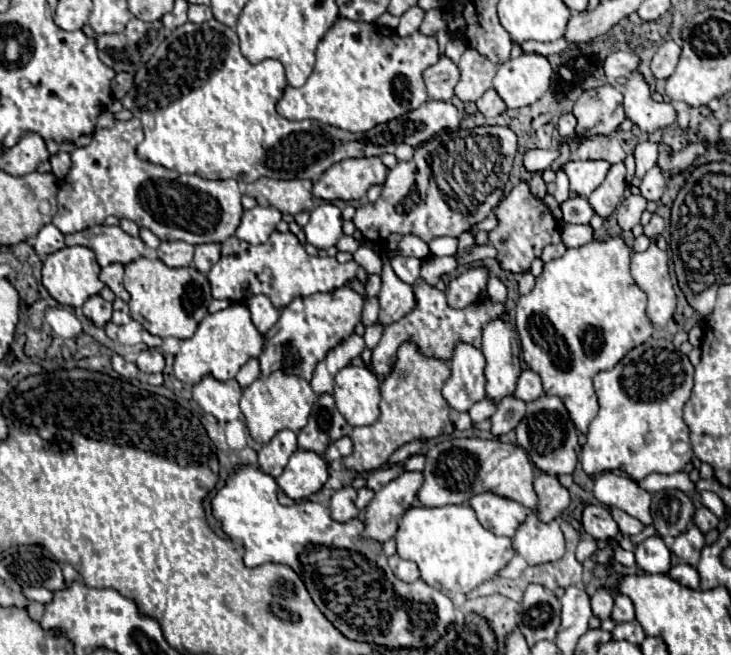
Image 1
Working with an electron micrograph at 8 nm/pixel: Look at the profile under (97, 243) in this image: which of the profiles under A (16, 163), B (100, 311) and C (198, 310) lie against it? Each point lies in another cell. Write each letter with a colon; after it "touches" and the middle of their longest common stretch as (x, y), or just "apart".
A: apart
B: apart
C: touches (134, 260)

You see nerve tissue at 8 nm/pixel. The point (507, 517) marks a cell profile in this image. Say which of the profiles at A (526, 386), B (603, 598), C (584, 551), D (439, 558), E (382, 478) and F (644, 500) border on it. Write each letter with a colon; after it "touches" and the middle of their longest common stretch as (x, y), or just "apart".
A: apart
B: apart
C: apart
D: touches (484, 526)
E: apart
F: apart

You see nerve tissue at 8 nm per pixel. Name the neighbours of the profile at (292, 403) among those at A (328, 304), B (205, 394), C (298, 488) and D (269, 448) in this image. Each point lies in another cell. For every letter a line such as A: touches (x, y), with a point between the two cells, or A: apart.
A: touches (289, 373)
B: touches (239, 404)
C: apart
D: touches (276, 433)

